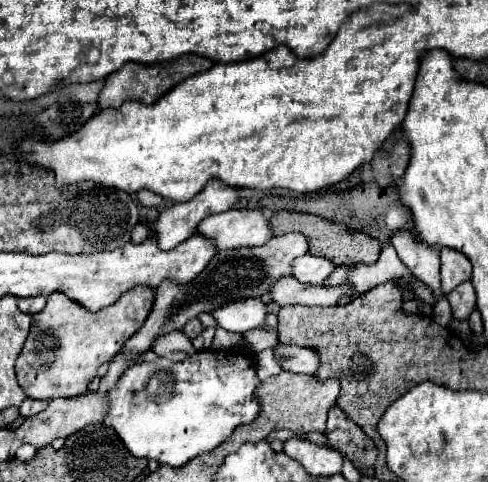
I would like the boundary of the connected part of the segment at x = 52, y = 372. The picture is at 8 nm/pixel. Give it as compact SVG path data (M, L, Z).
M140 286L120 296L116 304L92 314L72 304L62 292L48 296L44 310L32 316L30 334L16 360L16 378L26 398L52 400L86 394L98 366L110 362L122 350L124 342L142 328L152 310L152 300L154 290Z

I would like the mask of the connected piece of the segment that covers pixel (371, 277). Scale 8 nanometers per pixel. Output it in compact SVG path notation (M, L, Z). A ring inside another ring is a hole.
M390 242L382 244L380 258L374 264L350 264L350 266L342 264L342 266L336 266L336 272L332 272L328 276L328 280L324 280L324 286L334 288L334 286L348 284L348 286L352 286L354 296L360 298L366 292L370 292L372 288L386 284L386 282L392 282L392 278L394 278L396 286L412 290L420 300L424 300L430 306L434 304L428 286L424 286L422 282L418 282L412 276L412 272L398 258L398 254ZM392 272L394 272L394 276L392 276Z

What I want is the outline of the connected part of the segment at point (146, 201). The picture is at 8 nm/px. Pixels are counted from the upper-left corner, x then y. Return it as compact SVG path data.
M140 190L138 192L138 200L140 200L140 204L144 204L144 206L158 206L158 204L162 204L162 196L160 194L154 194L154 192L150 192L150 190Z

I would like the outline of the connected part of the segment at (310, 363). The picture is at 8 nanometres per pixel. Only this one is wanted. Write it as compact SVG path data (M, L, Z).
M278 344L274 348L274 358L284 370L292 374L314 374L320 362L318 356L308 348L284 346L284 344Z

